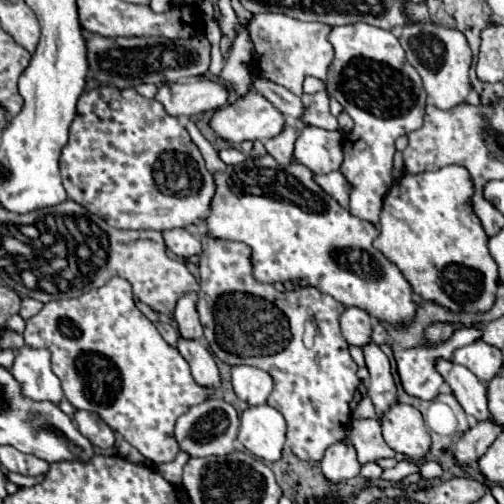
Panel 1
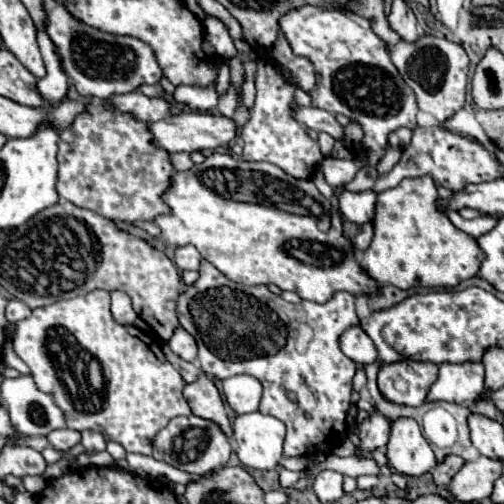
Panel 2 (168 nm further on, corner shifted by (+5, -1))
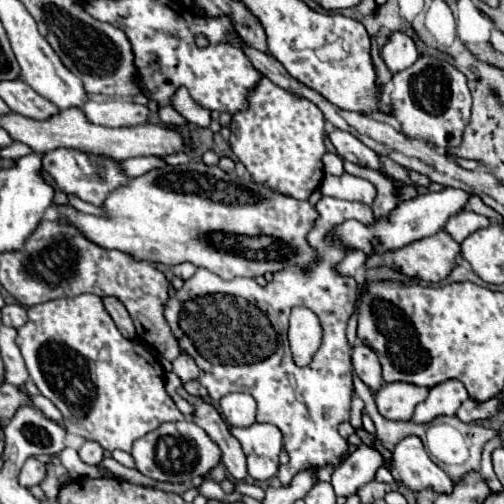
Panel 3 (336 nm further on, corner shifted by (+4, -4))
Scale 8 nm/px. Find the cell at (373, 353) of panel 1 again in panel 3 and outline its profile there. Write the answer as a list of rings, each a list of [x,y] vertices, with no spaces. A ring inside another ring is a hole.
[[[360,444],[332,474],[332,486],[336,496],[350,496],[364,484],[374,480],[376,470],[384,464],[382,454],[368,444]]]

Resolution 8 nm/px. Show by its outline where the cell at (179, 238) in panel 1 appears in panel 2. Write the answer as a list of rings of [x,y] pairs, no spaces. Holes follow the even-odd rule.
[[[185,245],[185,247],[175,249],[175,265],[181,271],[197,271],[199,263],[201,263],[201,255],[197,253],[197,249],[193,245]]]

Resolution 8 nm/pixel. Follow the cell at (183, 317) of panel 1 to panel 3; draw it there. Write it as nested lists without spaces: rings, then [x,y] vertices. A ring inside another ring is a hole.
[[[180,352],[180,356],[172,362],[172,366],[174,366],[174,372],[180,376],[182,382],[198,378],[198,372],[200,372],[200,370],[198,370],[194,358],[192,358],[190,354],[186,354],[186,352]]]

